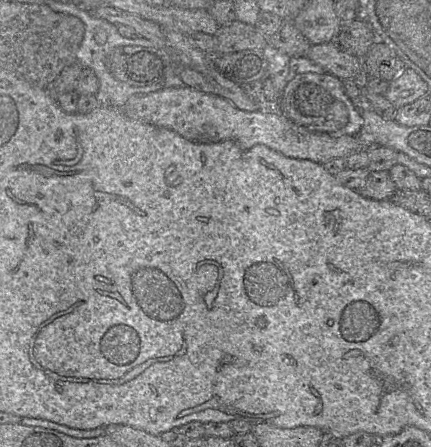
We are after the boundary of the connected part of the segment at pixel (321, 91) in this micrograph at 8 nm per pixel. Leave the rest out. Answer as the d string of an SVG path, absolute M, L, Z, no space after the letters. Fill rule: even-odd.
M329 73L297 74L286 84L276 110L289 121L310 131L363 136L360 105L348 97L344 81Z

